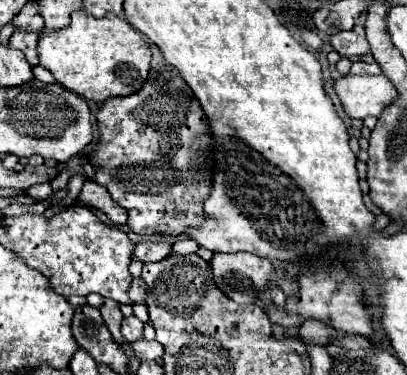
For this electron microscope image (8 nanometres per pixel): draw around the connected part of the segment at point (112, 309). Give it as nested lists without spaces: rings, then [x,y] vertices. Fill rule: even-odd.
[[[106,300],[104,306],[100,308],[100,312],[102,312],[102,318],[104,318],[104,322],[106,322],[106,326],[108,326],[114,342],[124,344],[126,338],[124,338],[122,332],[120,332],[120,322],[122,322],[122,318],[124,318],[122,312],[120,312],[120,304],[116,304],[116,302],[112,302],[112,300]]]

